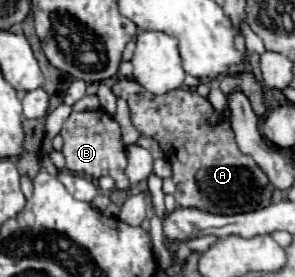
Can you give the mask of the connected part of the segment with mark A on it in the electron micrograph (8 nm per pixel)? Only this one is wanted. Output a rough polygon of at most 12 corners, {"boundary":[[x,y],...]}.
{"boundary":[[112,86],[154,138],[178,206],[242,214],[272,182],[242,154],[230,112],[190,90]]}

